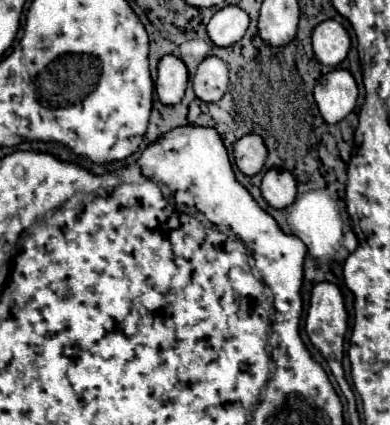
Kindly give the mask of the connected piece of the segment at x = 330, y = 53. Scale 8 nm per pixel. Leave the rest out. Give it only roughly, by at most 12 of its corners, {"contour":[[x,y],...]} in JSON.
{"contour":[[342,24],[314,28],[312,46],[324,66],[338,66],[350,50]]}

